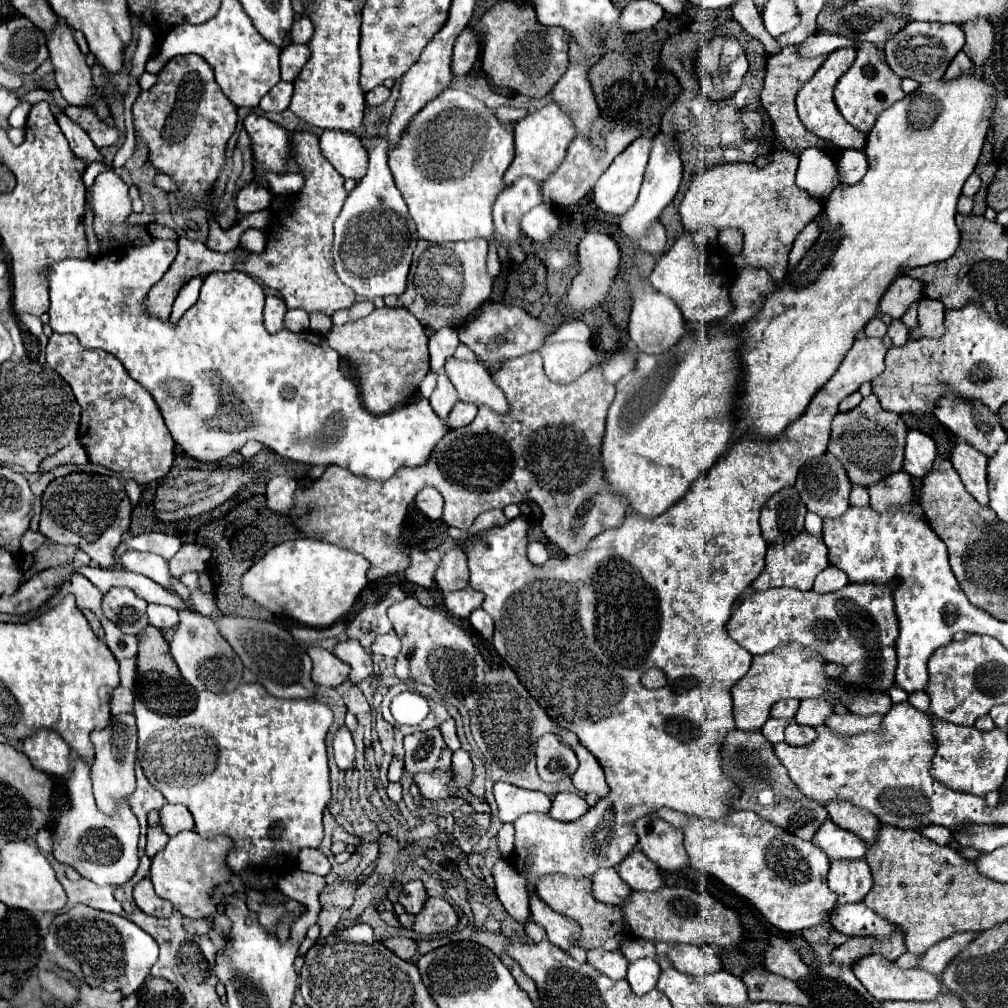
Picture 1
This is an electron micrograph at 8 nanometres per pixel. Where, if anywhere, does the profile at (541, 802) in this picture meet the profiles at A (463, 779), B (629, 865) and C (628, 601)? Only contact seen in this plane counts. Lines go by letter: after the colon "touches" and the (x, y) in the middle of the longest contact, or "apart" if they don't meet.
A: apart
B: apart
C: touches (529, 812)

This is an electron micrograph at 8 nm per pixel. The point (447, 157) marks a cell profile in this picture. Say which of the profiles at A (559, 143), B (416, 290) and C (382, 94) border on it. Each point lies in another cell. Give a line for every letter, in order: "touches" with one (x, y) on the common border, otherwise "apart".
A: touches (513, 157)
B: touches (465, 240)
C: apart

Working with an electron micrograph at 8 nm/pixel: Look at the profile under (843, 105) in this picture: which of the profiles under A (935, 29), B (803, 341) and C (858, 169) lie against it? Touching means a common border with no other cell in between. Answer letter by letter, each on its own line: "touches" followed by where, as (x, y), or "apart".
A: touches (891, 69)
B: touches (881, 112)
C: apart

